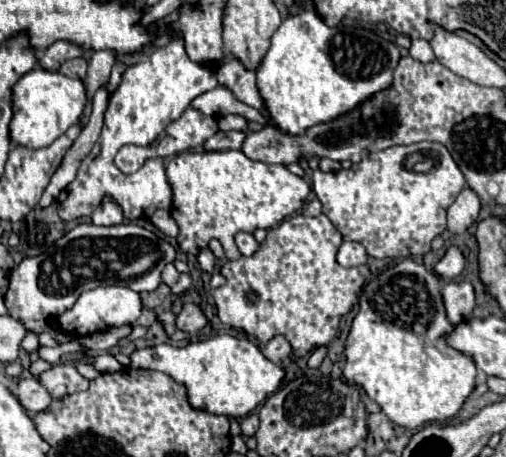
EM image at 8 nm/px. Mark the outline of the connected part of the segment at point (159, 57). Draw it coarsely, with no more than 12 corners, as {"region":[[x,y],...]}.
{"region":[[183,39],[127,67],[101,135],[57,207],[87,217],[105,195],[131,221],[171,209],[163,159],[123,175],[215,73]]}

